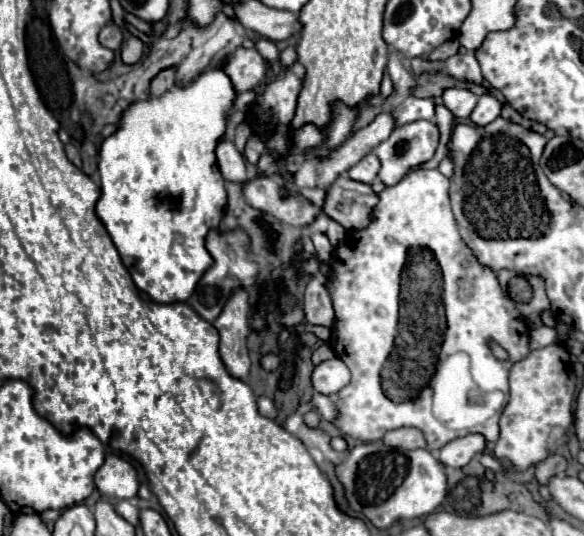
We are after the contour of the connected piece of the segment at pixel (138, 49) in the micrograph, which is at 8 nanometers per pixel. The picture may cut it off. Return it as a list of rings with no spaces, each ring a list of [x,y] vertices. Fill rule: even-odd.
[[[125,32],[125,38],[127,40],[121,46],[121,60],[123,60],[123,64],[137,64],[143,56],[143,44],[141,44],[141,40],[129,36],[127,32]]]

